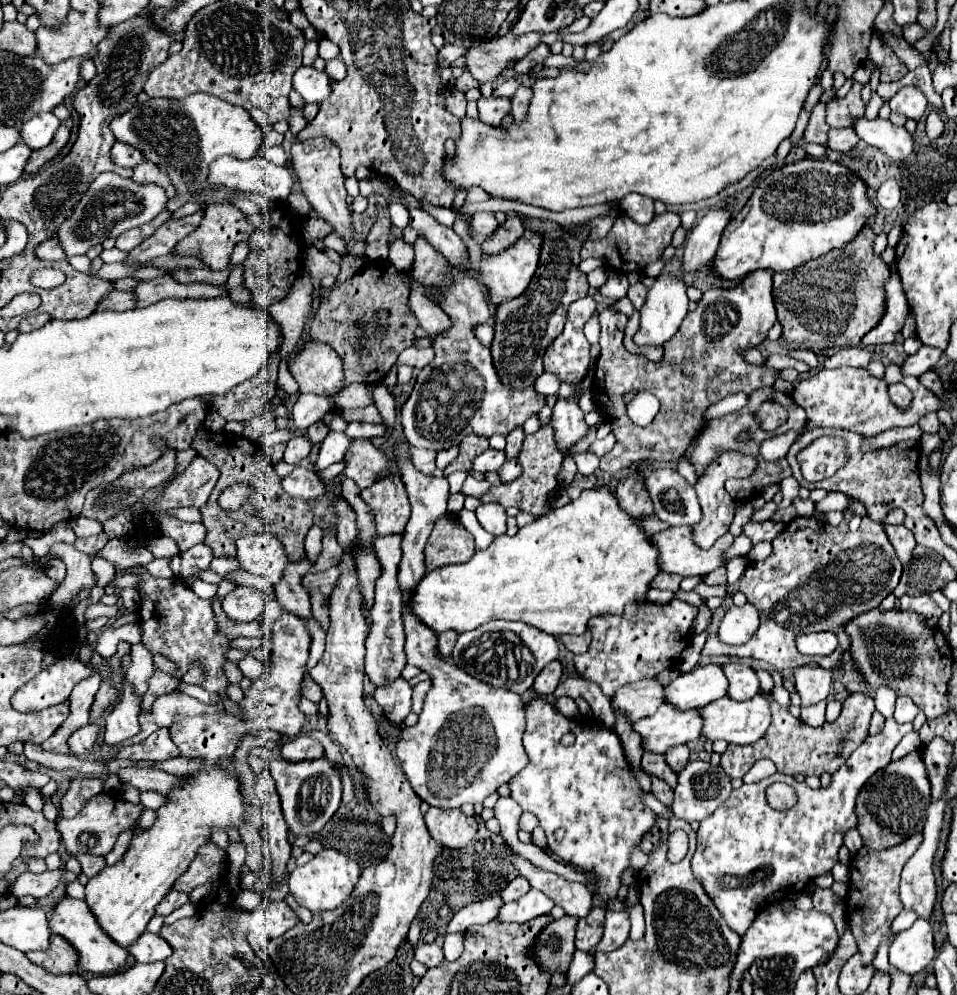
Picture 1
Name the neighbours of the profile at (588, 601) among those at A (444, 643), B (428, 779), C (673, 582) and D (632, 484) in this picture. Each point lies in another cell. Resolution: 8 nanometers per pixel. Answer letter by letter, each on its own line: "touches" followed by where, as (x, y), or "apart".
A: touches (449, 629)
B: touches (419, 620)
C: touches (652, 579)
D: touches (623, 509)

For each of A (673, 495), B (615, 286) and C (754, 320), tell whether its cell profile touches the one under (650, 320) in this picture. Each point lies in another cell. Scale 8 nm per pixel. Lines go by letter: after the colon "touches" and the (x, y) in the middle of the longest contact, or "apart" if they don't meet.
A: apart
B: apart
C: touches (678, 329)

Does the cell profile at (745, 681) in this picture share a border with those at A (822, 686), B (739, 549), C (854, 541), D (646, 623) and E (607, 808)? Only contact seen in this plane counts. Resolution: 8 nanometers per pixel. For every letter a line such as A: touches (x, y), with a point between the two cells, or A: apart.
A: apart
B: apart
C: touches (723, 655)
D: apart
E: apart

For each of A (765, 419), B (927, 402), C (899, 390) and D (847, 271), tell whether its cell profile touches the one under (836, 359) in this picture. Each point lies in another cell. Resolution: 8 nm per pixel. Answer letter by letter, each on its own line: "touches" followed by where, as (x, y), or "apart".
A: apart
B: touches (843, 366)
C: apart
D: touches (848, 346)

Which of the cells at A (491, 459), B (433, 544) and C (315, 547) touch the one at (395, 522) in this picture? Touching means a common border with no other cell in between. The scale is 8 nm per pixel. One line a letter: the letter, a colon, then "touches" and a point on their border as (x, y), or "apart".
A: apart
B: apart
C: apart

